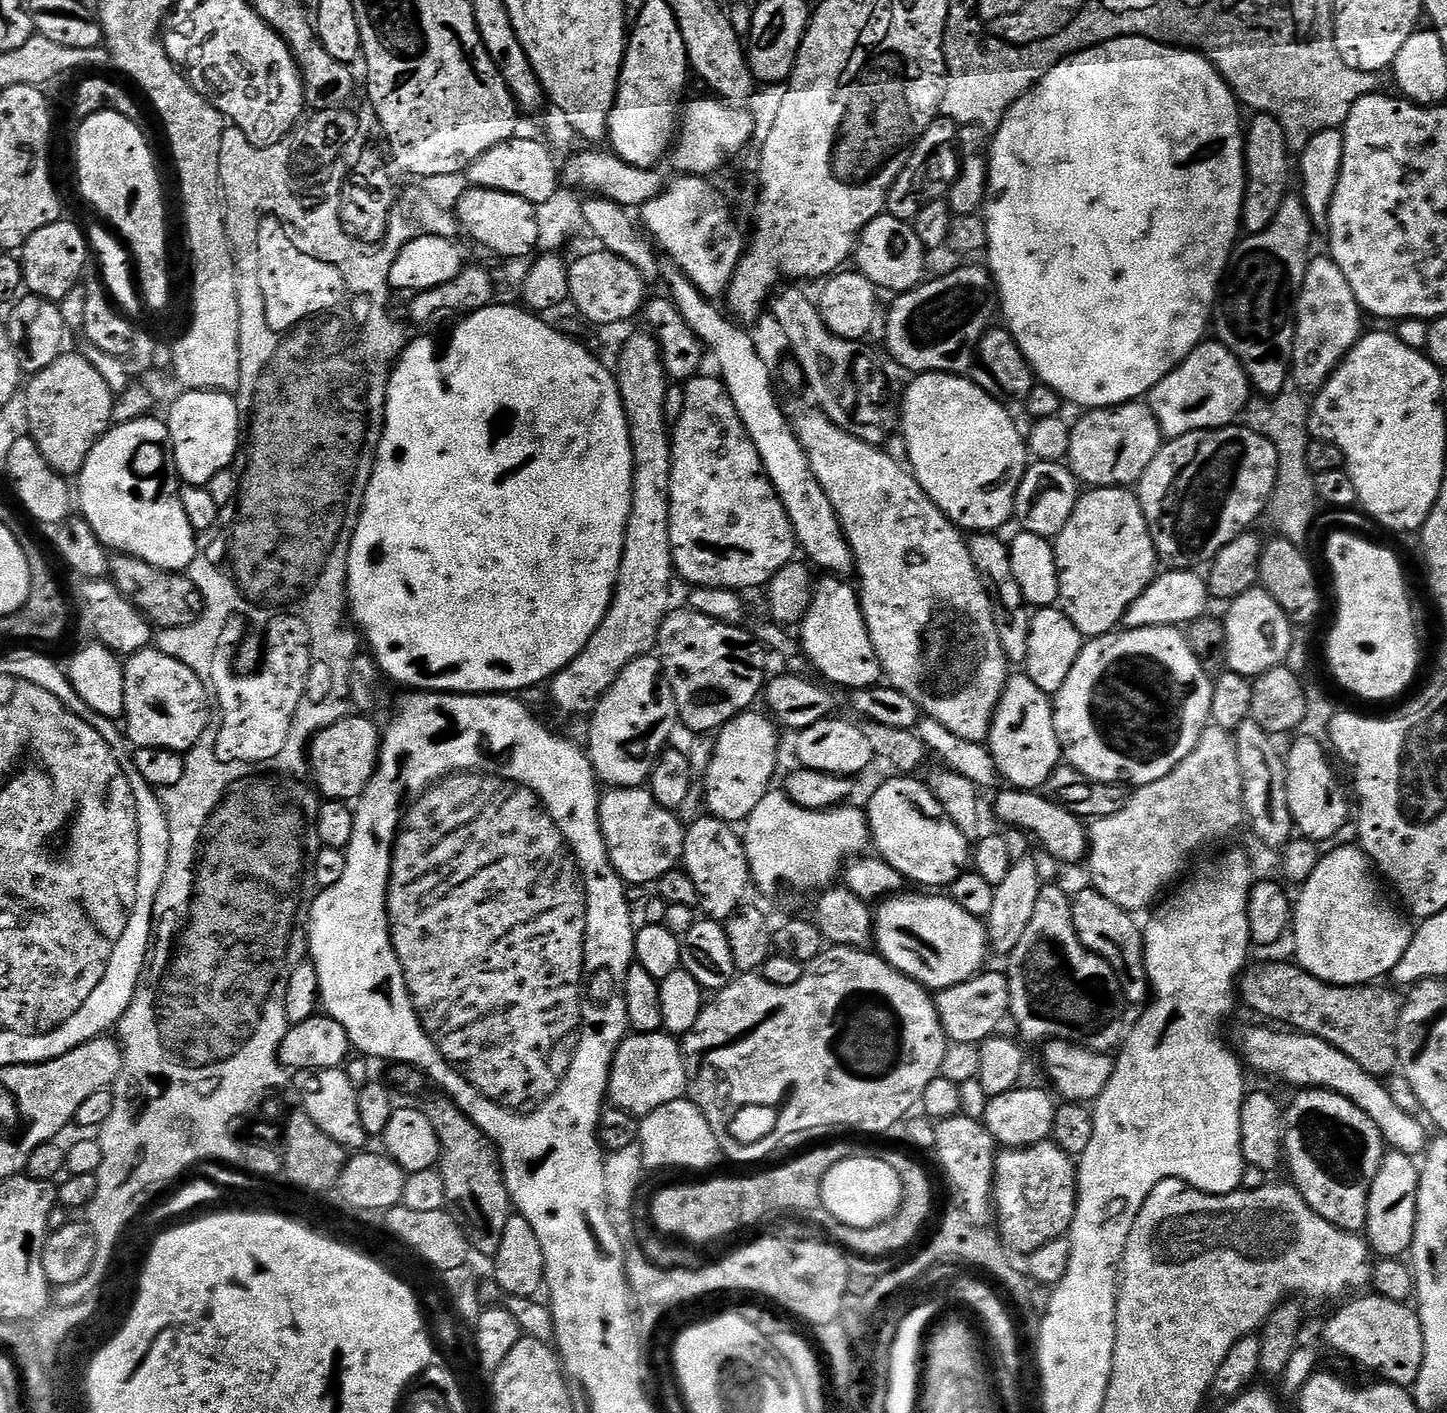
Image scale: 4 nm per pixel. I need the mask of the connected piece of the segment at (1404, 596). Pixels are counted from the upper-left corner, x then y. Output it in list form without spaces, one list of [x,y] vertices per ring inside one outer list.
[[[1336,532],[1328,540],[1328,564],[1332,567],[1332,580],[1336,583],[1336,625],[1328,636],[1328,664],[1332,667],[1332,676],[1348,692],[1361,696],[1364,700],[1392,700],[1400,696],[1412,684],[1416,671],[1420,668],[1420,640],[1416,637],[1416,620],[1412,617],[1412,600],[1408,597],[1408,588],[1404,585],[1404,572],[1400,569],[1400,560],[1388,548],[1380,544],[1371,544],[1360,536],[1351,536],[1348,532]]]

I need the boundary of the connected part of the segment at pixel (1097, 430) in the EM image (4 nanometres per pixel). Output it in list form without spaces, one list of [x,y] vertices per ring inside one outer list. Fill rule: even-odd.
[[[1133,402],[1117,404],[1115,408],[1093,408],[1081,416],[1084,417],[1077,424],[1071,425],[1070,450],[1066,457],[1067,467],[1072,469],[1072,475],[1077,481],[1088,488],[1128,488],[1139,485],[1142,474],[1146,474],[1150,462],[1154,462],[1162,447],[1160,427],[1147,403]]]

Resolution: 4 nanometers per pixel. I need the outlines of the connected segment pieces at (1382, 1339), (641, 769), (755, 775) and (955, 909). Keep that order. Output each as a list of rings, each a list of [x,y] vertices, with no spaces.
[[[1377,1294],[1369,1295],[1350,1301],[1325,1322],[1325,1342],[1334,1351],[1349,1356],[1354,1363],[1377,1372],[1381,1381],[1401,1386],[1415,1385],[1424,1357],[1419,1315],[1407,1303],[1390,1301]]]
[[[655,655],[639,656],[632,660],[618,674],[614,686],[605,694],[591,713],[590,742],[586,747],[592,769],[596,772],[597,781],[608,783],[609,789],[644,788],[652,779],[652,768],[661,752],[669,747],[668,739],[672,731],[678,728],[676,699],[670,690],[670,682],[664,676],[664,668]]]
[[[756,711],[742,712],[719,729],[715,737],[716,749],[712,752],[708,773],[704,776],[704,800],[708,803],[707,811],[717,820],[726,820],[733,826],[747,821],[754,806],[758,806],[758,802],[762,802],[762,798],[773,787],[772,779],[776,776],[776,763],[780,760],[780,736],[776,733],[777,725],[763,711],[761,713]]]
[[[897,894],[885,899],[875,909],[874,944],[884,961],[891,968],[898,969],[903,976],[909,976],[911,980],[916,980],[929,990],[949,988],[977,975],[985,967],[984,959],[990,956],[988,929],[982,923],[981,917],[966,914],[966,910],[962,910],[962,906],[958,906],[944,894],[908,895]]]

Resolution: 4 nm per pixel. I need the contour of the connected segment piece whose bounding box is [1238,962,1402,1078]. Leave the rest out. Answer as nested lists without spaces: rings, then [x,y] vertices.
[[[1296,962],[1254,964],[1245,967],[1238,980],[1238,996],[1244,999],[1246,1007],[1265,1016],[1268,1019],[1265,1021],[1287,1025],[1305,1036],[1322,1038],[1342,1050],[1342,1054],[1354,1058],[1354,1062],[1372,1076],[1388,1078],[1397,1071],[1396,1023],[1402,1000],[1391,992],[1391,987],[1383,988],[1380,982],[1357,986],[1328,984],[1310,975]]]

